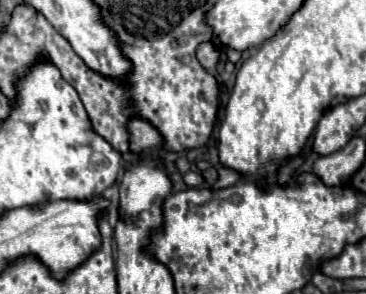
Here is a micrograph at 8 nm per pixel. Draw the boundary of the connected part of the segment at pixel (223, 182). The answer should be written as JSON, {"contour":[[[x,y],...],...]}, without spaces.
{"contour":[[[220,166],[218,174],[220,174],[220,178],[218,178],[218,182],[214,184],[214,188],[226,188],[226,186],[234,186],[236,182],[240,182],[240,180],[242,180],[242,174],[238,174],[236,170],[226,168],[226,166]]]}

